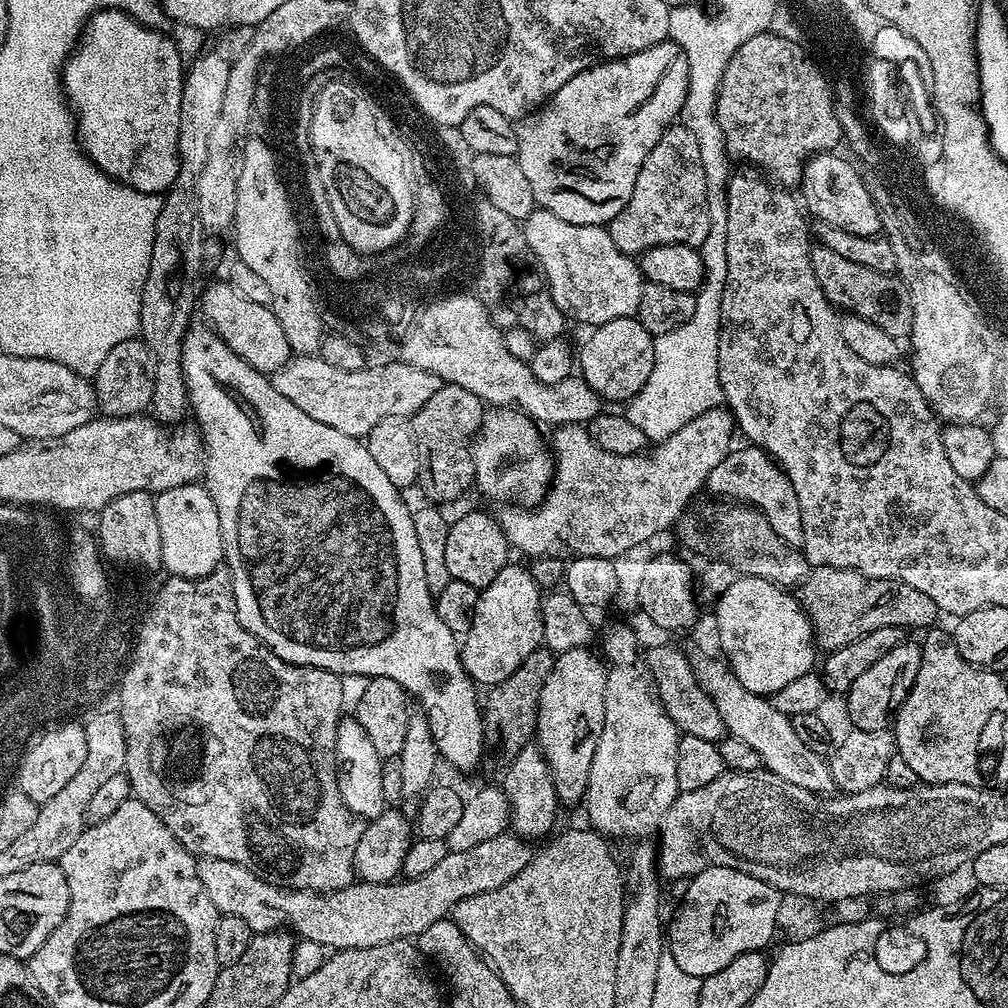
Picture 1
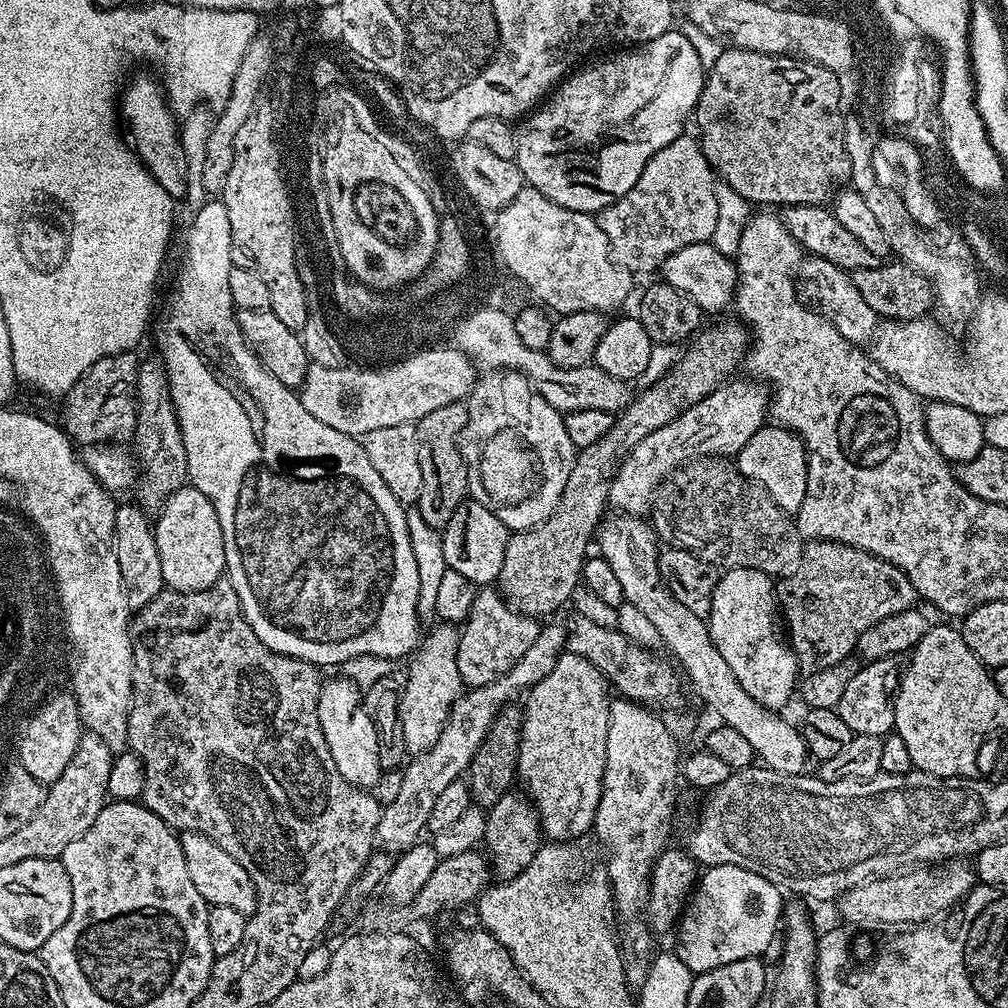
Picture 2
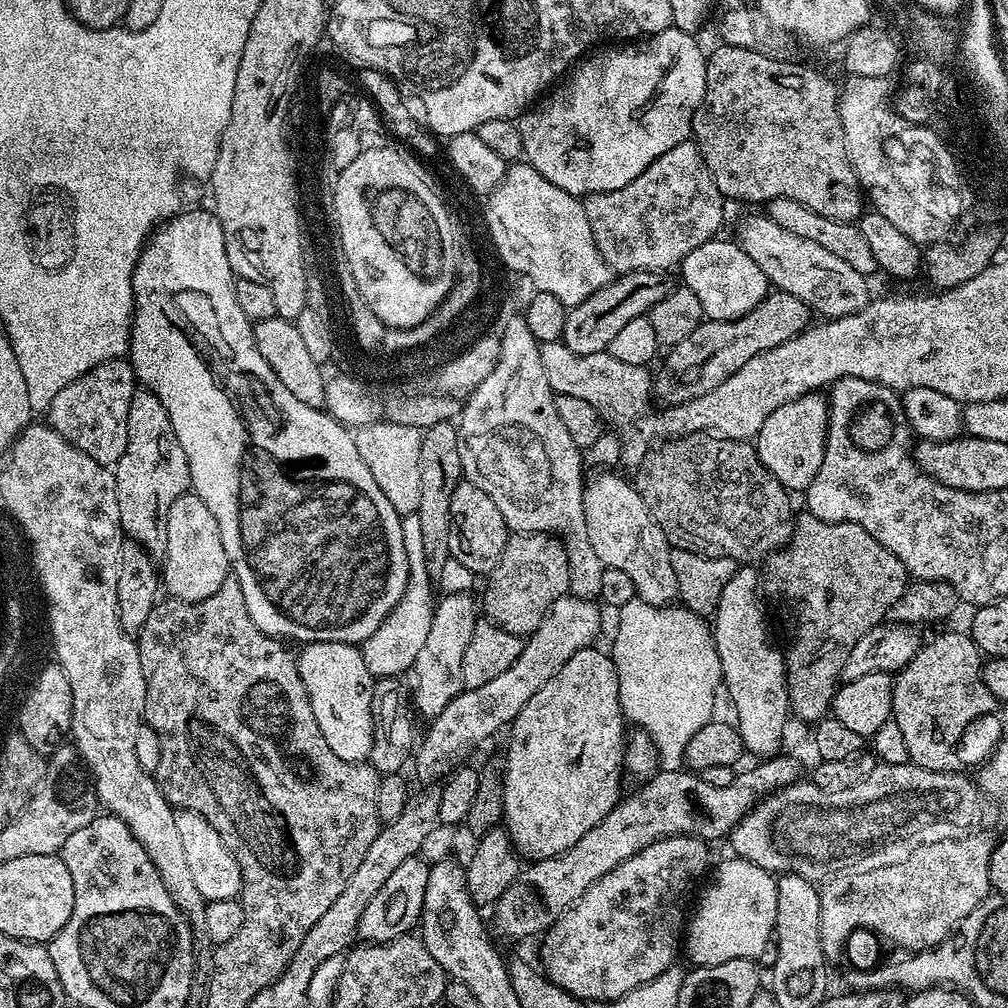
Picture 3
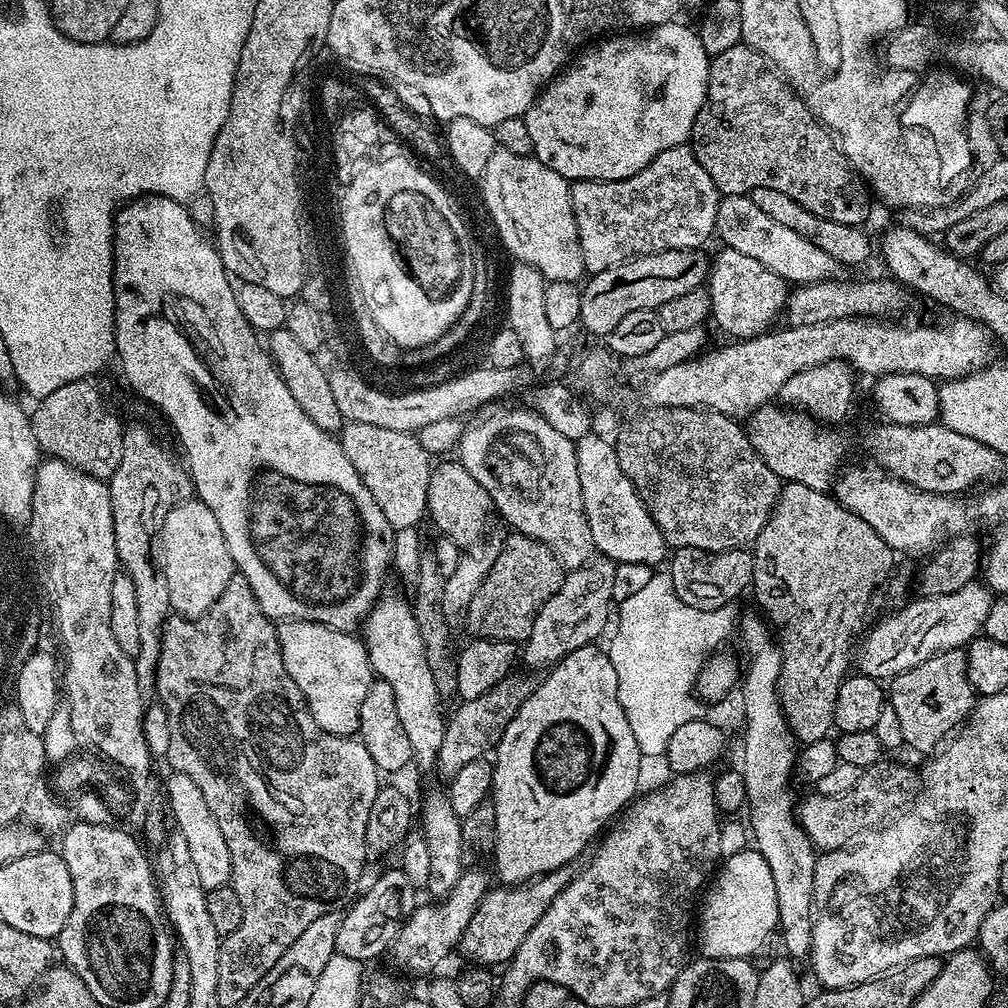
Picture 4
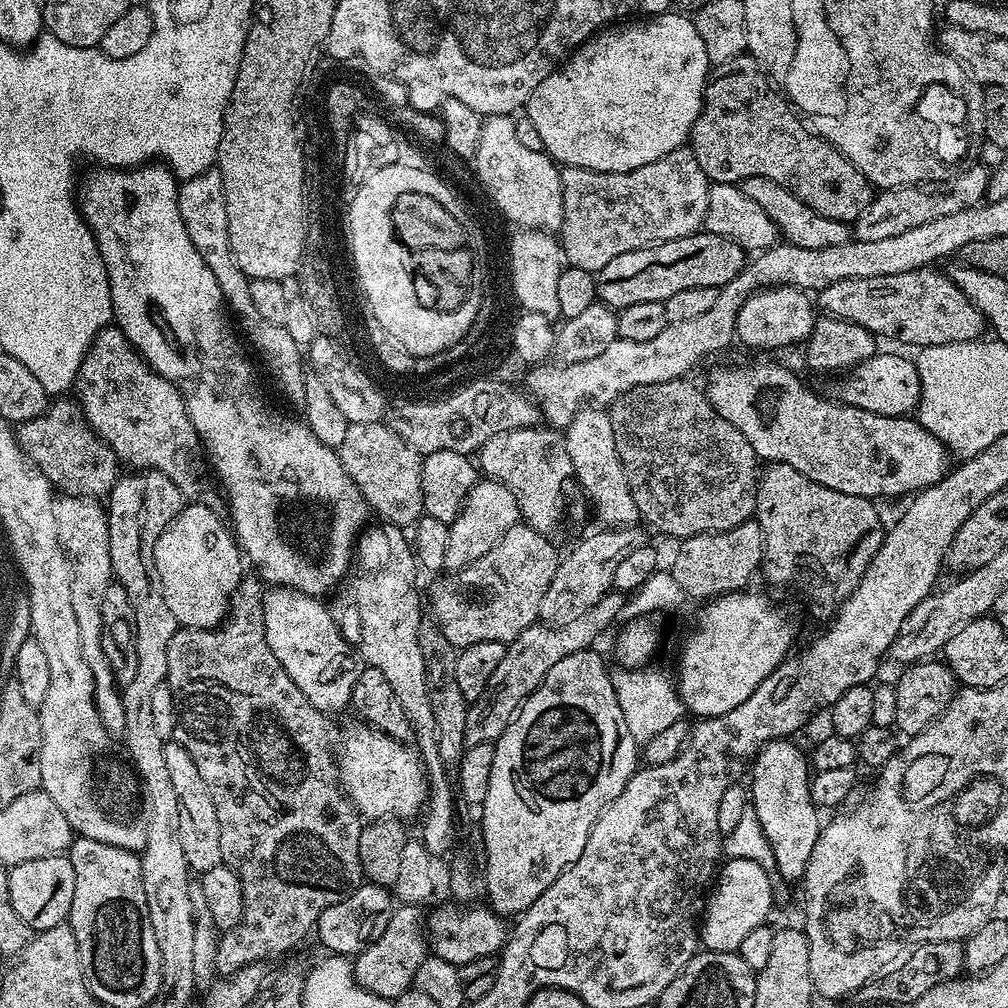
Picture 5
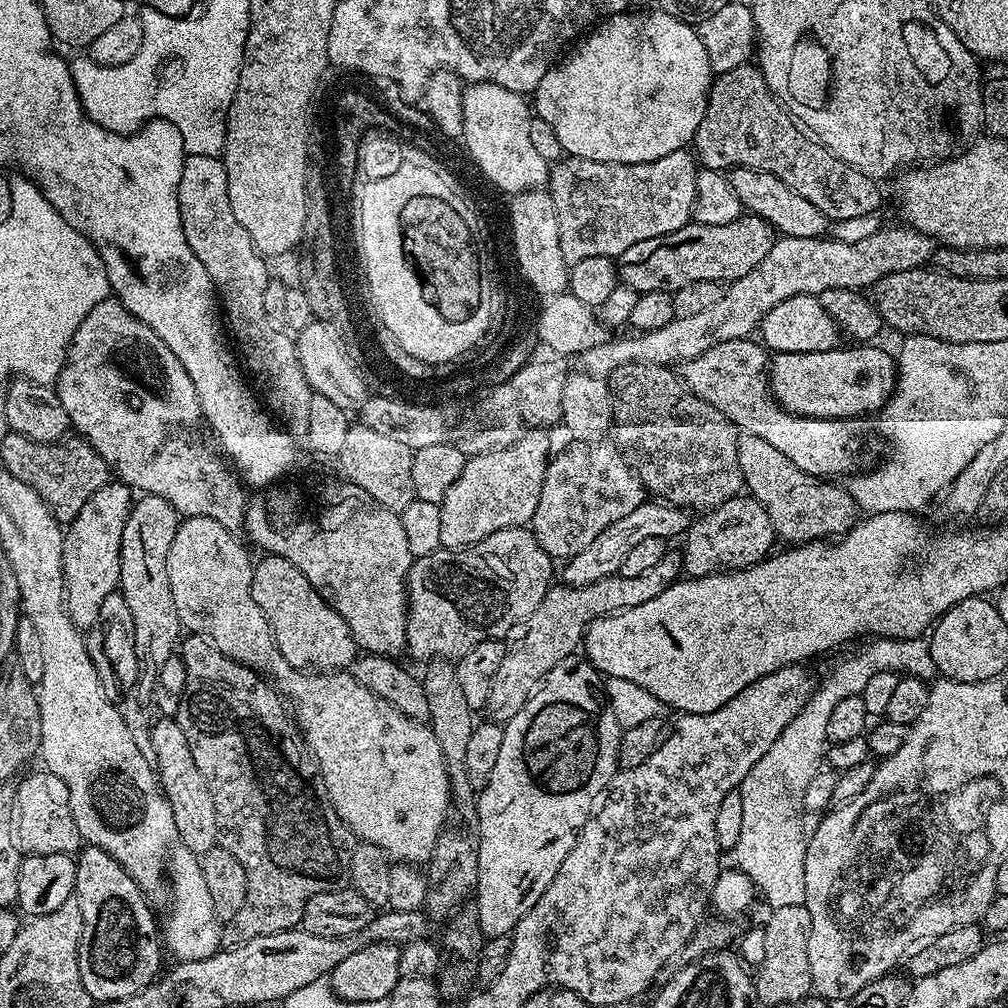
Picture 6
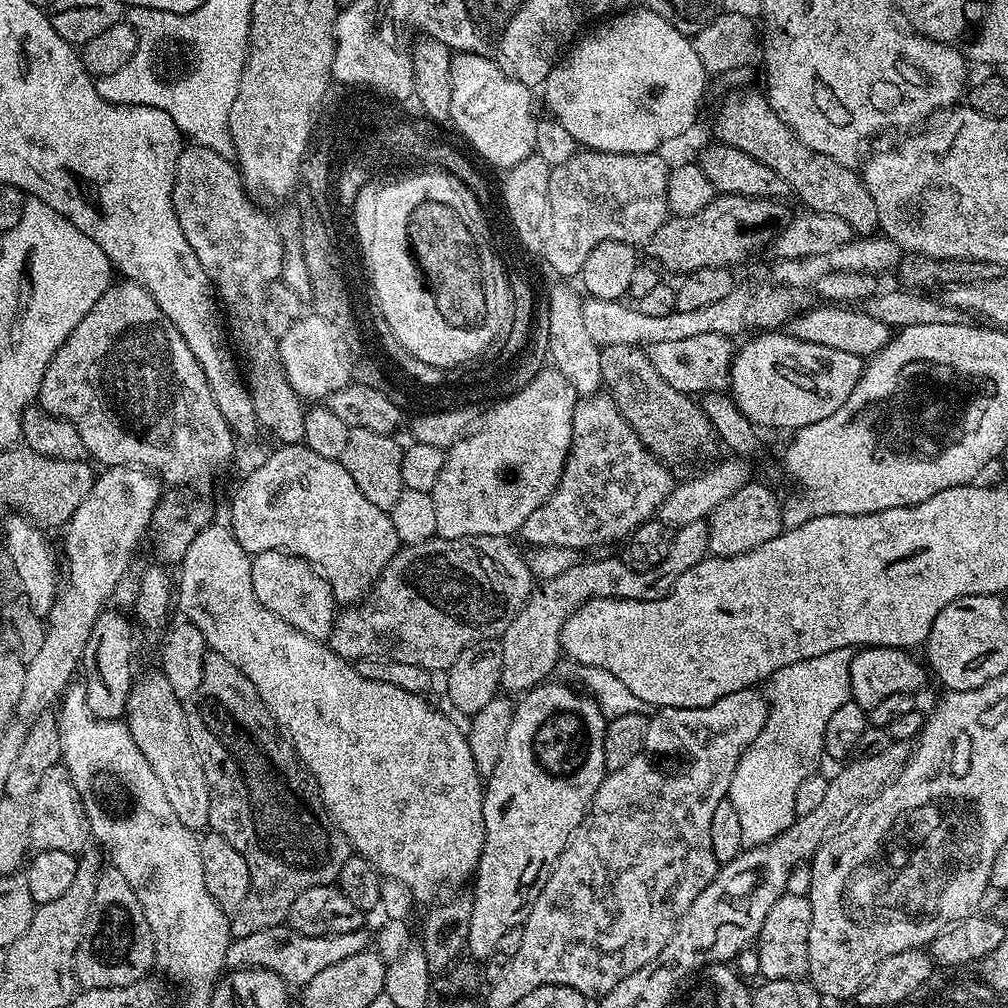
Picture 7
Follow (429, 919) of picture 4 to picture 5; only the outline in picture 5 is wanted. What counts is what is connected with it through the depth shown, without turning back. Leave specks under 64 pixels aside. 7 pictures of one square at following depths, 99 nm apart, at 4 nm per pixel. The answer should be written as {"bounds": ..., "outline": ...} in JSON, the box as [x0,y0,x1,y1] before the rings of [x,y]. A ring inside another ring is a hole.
{"bounds":[352,904,430,1002],"outline":[[[400,904],[382,935],[356,953],[352,973],[358,986],[391,1002],[413,987],[418,968],[429,955],[430,945],[422,931],[421,905]]]}

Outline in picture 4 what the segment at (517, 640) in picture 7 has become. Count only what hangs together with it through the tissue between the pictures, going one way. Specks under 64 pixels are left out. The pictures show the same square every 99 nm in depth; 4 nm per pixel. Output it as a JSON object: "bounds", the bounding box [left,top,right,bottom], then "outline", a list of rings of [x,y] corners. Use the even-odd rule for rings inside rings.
{"bounds":[434,674,534,781],"outline":[[[509,674],[505,680],[498,682],[498,686],[486,690],[482,698],[463,701],[459,705],[461,708],[453,716],[451,713],[447,717],[442,734],[442,750],[438,752],[434,769],[435,775],[441,776],[441,781],[452,780],[454,774],[462,770],[462,766],[487,757],[499,744],[506,726],[510,726],[514,714],[520,709],[522,702],[526,702],[534,687],[533,681],[530,682],[526,677],[516,675]]]}

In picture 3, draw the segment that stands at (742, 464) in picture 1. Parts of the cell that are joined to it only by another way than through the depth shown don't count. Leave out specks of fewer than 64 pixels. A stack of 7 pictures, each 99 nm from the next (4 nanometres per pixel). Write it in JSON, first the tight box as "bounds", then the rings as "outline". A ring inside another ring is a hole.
{"bounds":[754,391,828,493],"outline":[[[819,391],[806,393],[780,406],[763,422],[754,437],[754,447],[762,466],[789,493],[807,493],[818,466],[822,466],[824,447],[828,437],[828,402]]]}

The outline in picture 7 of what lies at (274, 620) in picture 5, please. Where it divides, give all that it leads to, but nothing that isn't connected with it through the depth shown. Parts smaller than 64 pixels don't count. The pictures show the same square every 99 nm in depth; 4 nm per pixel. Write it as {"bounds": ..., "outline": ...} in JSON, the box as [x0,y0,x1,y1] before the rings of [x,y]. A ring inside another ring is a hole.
{"bounds":[250,550,338,640],"outline":[[[278,550],[257,552],[252,556],[250,582],[254,582],[256,600],[262,602],[266,610],[278,614],[282,622],[294,626],[294,630],[314,640],[324,640],[331,636],[332,626],[338,615],[338,605],[332,597],[332,587],[307,560]]]}

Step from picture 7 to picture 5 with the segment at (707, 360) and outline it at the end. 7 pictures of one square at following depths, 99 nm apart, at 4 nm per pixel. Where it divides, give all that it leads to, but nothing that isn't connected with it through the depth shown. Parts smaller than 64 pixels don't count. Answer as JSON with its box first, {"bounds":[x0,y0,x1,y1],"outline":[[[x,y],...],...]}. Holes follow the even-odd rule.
{"bounds":[706,364,950,498],"outline":[[[736,364],[733,368],[716,368],[708,376],[706,395],[710,406],[750,442],[761,461],[794,466],[798,474],[806,474],[806,478],[814,478],[814,482],[822,482],[822,486],[830,486],[830,490],[842,490],[842,494],[908,498],[923,488],[934,486],[934,482],[950,471],[950,453],[946,445],[922,427],[919,420],[911,415],[883,416],[841,404],[835,399],[823,400],[780,364]]]}

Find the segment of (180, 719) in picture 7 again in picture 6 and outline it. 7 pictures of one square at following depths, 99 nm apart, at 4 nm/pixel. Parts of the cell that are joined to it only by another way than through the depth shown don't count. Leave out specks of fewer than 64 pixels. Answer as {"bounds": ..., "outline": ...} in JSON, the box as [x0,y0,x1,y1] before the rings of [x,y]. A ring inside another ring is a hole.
{"bounds":[150,718,220,854],"outline":[[[160,718],[152,725],[150,735],[155,752],[154,767],[160,777],[160,787],[172,807],[180,843],[197,854],[217,847],[220,835],[214,814],[214,798],[210,798],[210,786],[206,786],[206,778],[202,778],[194,754],[190,754],[190,742],[186,742],[182,726],[175,719]]]}

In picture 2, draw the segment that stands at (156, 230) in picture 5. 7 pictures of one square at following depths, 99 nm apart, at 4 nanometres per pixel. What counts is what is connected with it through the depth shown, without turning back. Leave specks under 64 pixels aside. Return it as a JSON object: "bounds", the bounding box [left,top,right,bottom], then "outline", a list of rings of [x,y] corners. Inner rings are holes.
{"bounds":[155,198,422,666],"outline":[[[212,198],[195,209],[196,217],[192,220],[192,229],[188,232],[188,257],[184,260],[184,269],[176,276],[176,285],[164,304],[164,317],[155,321],[156,344],[158,355],[168,371],[170,394],[178,414],[182,430],[182,442],[186,446],[186,466],[191,487],[202,490],[218,514],[222,526],[222,542],[226,550],[226,579],[232,583],[240,599],[246,622],[254,634],[270,650],[283,656],[293,656],[305,660],[307,664],[323,666],[335,664],[341,666],[348,659],[360,655],[377,656],[378,659],[396,662],[403,656],[411,657],[416,652],[422,639],[422,619],[418,612],[418,562],[414,562],[414,550],[410,550],[410,534],[406,530],[406,508],[394,494],[390,494],[386,482],[366,454],[363,443],[342,430],[318,422],[302,406],[299,395],[293,389],[282,386],[266,366],[253,354],[252,348],[244,340],[242,330],[236,321],[237,309],[230,298],[230,270],[232,262],[232,239],[230,238],[230,218],[226,214],[223,199]]]}

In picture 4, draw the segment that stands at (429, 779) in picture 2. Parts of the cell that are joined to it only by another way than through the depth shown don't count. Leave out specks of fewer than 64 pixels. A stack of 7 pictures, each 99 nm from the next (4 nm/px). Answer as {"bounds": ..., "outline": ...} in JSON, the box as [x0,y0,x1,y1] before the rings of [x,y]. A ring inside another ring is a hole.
{"bounds":[522,556,616,669],"outline":[[[598,556],[590,560],[588,565],[573,568],[565,575],[556,593],[538,610],[528,639],[522,644],[522,660],[532,668],[547,669],[556,665],[566,654],[599,641],[604,627],[607,624],[609,627],[610,613],[614,608],[612,595],[616,565],[608,557]]]}

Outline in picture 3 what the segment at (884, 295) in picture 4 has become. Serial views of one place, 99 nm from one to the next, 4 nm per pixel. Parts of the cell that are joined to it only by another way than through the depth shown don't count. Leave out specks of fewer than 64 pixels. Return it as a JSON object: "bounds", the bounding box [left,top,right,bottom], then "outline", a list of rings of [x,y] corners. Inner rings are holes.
{"bounds":[654,290,814,406],"outline":[[[779,290],[769,291],[764,300],[750,314],[737,320],[710,320],[689,334],[683,342],[667,349],[668,357],[654,376],[654,396],[661,400],[661,405],[671,406],[690,402],[700,395],[710,393],[716,386],[744,366],[750,358],[770,350],[780,343],[792,339],[813,323],[814,313],[794,294],[786,294]]]}

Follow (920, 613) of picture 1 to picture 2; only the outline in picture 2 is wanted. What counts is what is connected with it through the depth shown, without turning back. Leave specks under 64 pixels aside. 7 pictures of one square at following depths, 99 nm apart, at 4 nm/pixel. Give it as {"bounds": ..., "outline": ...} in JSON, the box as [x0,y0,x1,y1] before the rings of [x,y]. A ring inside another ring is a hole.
{"bounds":[775,540,918,678],"outline":[[[837,540],[811,541],[805,547],[798,570],[783,577],[775,585],[775,590],[778,608],[786,625],[786,636],[792,645],[792,653],[796,656],[797,669],[808,678],[818,674],[818,670],[845,663],[851,657],[848,655],[856,652],[858,638],[862,638],[862,634],[866,634],[866,630],[870,630],[874,622],[882,622],[882,618],[905,612],[918,600],[916,588],[910,578],[906,578],[906,574],[898,570],[898,566],[870,554],[865,548],[840,544]]]}

